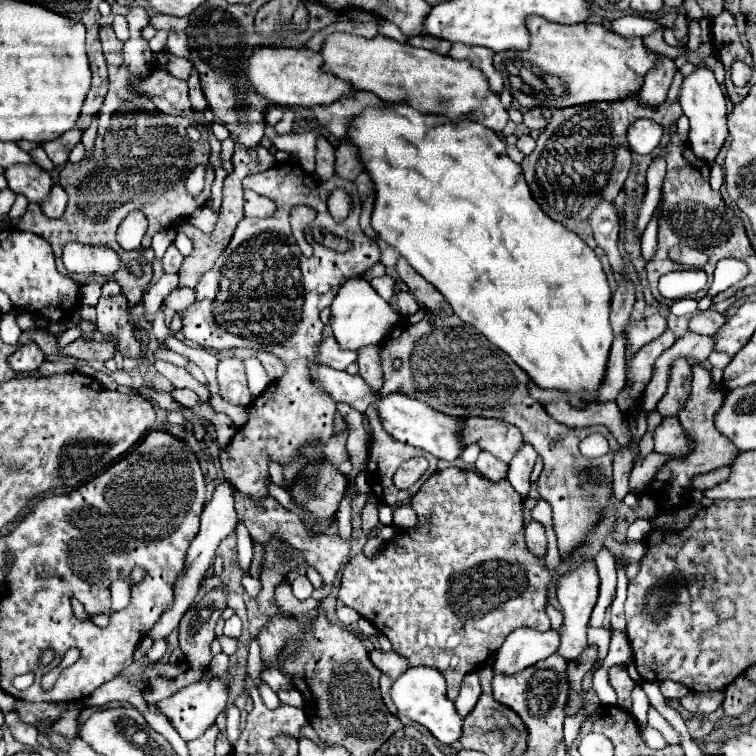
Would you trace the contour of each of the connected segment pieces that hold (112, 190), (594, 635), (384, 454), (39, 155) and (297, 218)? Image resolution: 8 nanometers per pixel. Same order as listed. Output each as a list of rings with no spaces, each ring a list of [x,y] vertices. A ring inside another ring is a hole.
[[[135,122],[109,126],[103,134],[97,134],[91,158],[83,158],[78,164],[67,162],[63,166],[59,184],[69,194],[65,214],[53,220],[39,210],[39,204],[29,204],[21,218],[11,220],[11,226],[43,236],[51,244],[57,269],[63,275],[65,267],[61,262],[61,252],[71,240],[83,244],[111,244],[123,256],[123,262],[129,264],[129,260],[139,260],[139,250],[127,252],[115,240],[117,226],[131,210],[141,210],[149,220],[149,230],[143,238],[143,248],[147,248],[157,232],[165,232],[169,226],[173,228],[181,216],[189,218],[211,196],[213,170],[205,174],[205,188],[199,194],[199,200],[185,188],[185,178],[195,170],[195,166],[207,164],[211,152],[207,132],[203,132],[205,138],[199,142],[191,142],[187,138],[189,126],[191,124],[171,124],[171,128],[167,128],[167,124],[163,124],[157,128],[157,124]],[[99,136],[103,136],[103,146],[99,146]]]
[[[589,626],[589,632],[587,632],[587,638],[589,638],[589,644],[595,644],[599,648],[599,656],[597,656],[597,664],[595,666],[601,666],[607,652],[609,652],[609,632],[605,628],[591,628]]]
[[[371,408],[371,412],[367,412],[367,418],[369,418],[369,424],[371,424],[371,444],[369,444],[369,460],[365,464],[365,476],[367,476],[367,482],[369,482],[369,488],[373,492],[375,498],[379,498],[381,502],[385,502],[387,506],[401,506],[405,502],[411,500],[411,496],[415,496],[421,488],[421,482],[415,482],[409,490],[399,490],[395,488],[393,484],[393,476],[397,472],[397,468],[409,460],[409,458],[415,458],[415,456],[425,456],[429,460],[429,468],[427,472],[423,474],[423,480],[427,480],[435,470],[437,470],[437,458],[431,456],[431,454],[423,454],[423,450],[419,448],[413,448],[413,446],[407,446],[395,438],[391,438],[383,428],[381,428],[381,422],[379,422],[379,416],[375,412],[375,408]]]
[[[35,148],[35,150],[31,150],[29,156],[33,158],[33,162],[37,162],[37,164],[39,164],[43,170],[47,170],[47,172],[51,172],[51,170],[55,168],[55,164],[47,158],[47,154],[43,152],[43,148]]]
[[[307,206],[293,208],[293,212],[291,212],[291,228],[293,228],[293,236],[295,236],[295,240],[301,246],[301,252],[305,256],[313,254],[311,244],[305,240],[305,228],[307,228],[307,224],[311,224],[311,220],[315,220],[315,210],[313,208],[307,208]]]

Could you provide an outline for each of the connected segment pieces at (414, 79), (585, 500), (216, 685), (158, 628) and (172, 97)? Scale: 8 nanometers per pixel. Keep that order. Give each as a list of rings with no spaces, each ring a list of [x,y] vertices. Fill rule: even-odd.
[[[347,32],[329,34],[321,46],[321,56],[323,72],[337,76],[339,80],[347,80],[355,90],[369,90],[383,102],[407,100],[407,104],[413,104],[419,112],[439,112],[451,120],[465,114],[469,120],[495,132],[501,132],[509,120],[499,96],[489,90],[487,78],[467,60],[455,60],[425,48],[415,48],[383,34],[363,38]]]
[[[419,308],[413,316],[401,316],[383,342],[383,376],[385,382],[381,390],[385,394],[403,392],[405,396],[429,404],[437,412],[453,414],[457,418],[485,416],[515,424],[523,438],[533,444],[539,456],[543,456],[545,466],[537,480],[537,492],[553,506],[553,530],[557,534],[561,558],[569,560],[569,556],[585,544],[585,538],[605,516],[607,504],[611,504],[613,456],[621,450],[621,444],[607,428],[569,428],[553,420],[543,406],[531,398],[527,390],[529,374],[455,314],[439,318]],[[393,358],[403,360],[399,370],[393,368]],[[593,432],[599,432],[609,440],[609,452],[591,460],[581,456],[579,442]]]
[[[227,672],[225,678],[211,676],[209,680],[189,684],[185,688],[181,688],[177,694],[173,694],[171,698],[165,698],[165,700],[157,702],[157,708],[159,708],[161,714],[165,714],[169,718],[169,722],[179,732],[179,736],[189,742],[189,740],[199,738],[209,726],[213,726],[215,718],[227,708],[229,684],[231,684],[231,674],[229,672]]]
[[[223,478],[217,486],[215,486],[215,492],[211,496],[211,500],[205,504],[205,510],[201,514],[201,530],[199,534],[195,536],[195,540],[191,542],[189,546],[189,552],[187,552],[187,568],[183,570],[183,576],[179,576],[179,584],[175,586],[175,604],[163,614],[163,620],[159,620],[159,624],[155,624],[155,628],[151,628],[149,636],[153,640],[159,640],[159,638],[167,638],[177,626],[179,626],[179,620],[183,618],[183,614],[187,612],[187,608],[191,606],[193,598],[197,596],[197,590],[201,586],[201,580],[205,578],[213,558],[215,558],[215,550],[219,546],[219,542],[223,538],[227,538],[235,526],[237,526],[237,510],[235,510],[235,498],[233,498],[233,484]]]
[[[153,70],[145,80],[133,82],[131,88],[145,94],[161,112],[191,114],[191,102],[187,96],[187,82],[171,76],[163,70]]]

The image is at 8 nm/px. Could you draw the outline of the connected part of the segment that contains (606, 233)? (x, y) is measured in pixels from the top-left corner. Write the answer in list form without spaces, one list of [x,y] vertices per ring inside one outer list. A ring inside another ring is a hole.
[[[599,200],[599,206],[595,206],[595,210],[589,216],[589,226],[593,230],[595,242],[599,248],[603,248],[603,252],[607,254],[613,270],[623,272],[623,258],[617,250],[617,242],[619,242],[619,216],[615,212],[613,202],[609,200]]]

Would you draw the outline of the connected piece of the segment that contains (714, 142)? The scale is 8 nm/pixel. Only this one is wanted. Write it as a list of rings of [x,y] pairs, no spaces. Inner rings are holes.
[[[697,64],[695,70],[683,78],[679,90],[679,104],[691,124],[691,132],[689,132],[691,150],[695,152],[695,156],[713,162],[727,136],[727,106],[725,106],[723,90],[715,80],[715,72],[705,64]]]

